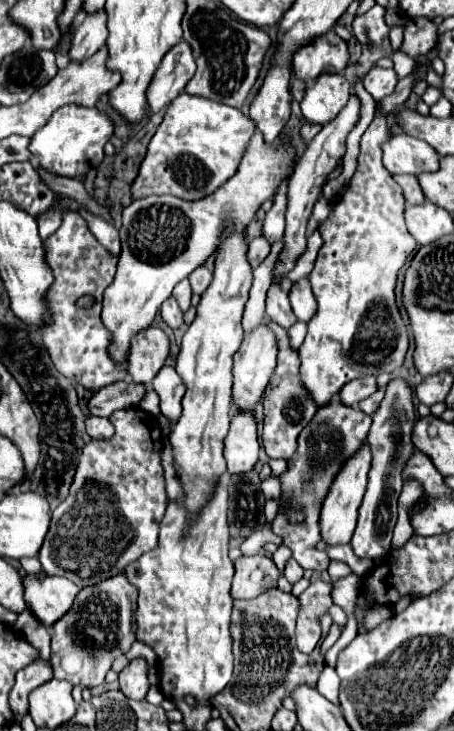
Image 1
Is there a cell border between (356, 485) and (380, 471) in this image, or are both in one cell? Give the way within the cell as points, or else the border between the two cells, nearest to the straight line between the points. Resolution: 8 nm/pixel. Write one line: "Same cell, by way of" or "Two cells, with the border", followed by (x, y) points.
Two cells, with the border (350, 542), (357, 527), (361, 500), (366, 492), (368, 473), (371, 467), (371, 452), (369, 452), (369, 445), (366, 443)

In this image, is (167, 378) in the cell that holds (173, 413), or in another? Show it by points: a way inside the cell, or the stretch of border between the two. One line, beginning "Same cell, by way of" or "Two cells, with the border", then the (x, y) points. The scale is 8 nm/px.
Same cell, by way of (172, 409)

